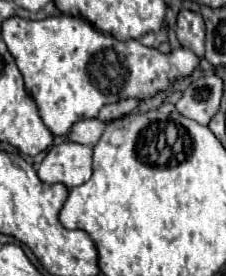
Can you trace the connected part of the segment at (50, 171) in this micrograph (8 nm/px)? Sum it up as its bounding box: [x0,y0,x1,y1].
[39,141,93,189]

